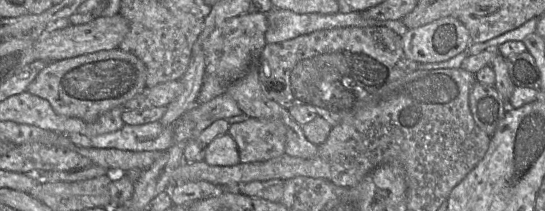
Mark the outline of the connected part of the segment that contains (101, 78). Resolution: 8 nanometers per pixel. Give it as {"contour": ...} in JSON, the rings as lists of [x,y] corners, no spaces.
{"contour":[[[116,48],[48,62],[29,84],[27,91],[48,100],[58,115],[79,118],[91,123],[96,121],[103,113],[124,105],[136,95],[141,94],[146,88],[146,79],[146,65],[135,55]]]}

